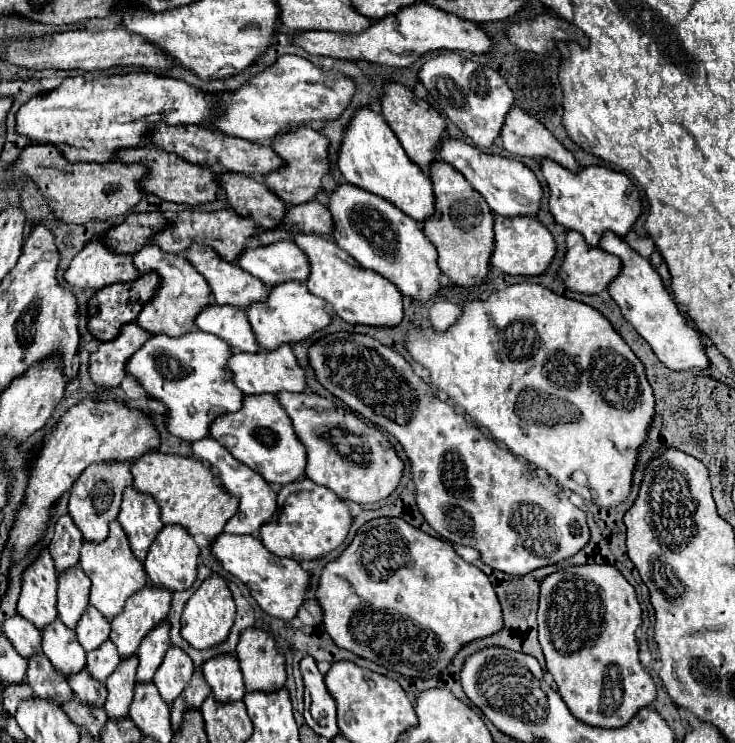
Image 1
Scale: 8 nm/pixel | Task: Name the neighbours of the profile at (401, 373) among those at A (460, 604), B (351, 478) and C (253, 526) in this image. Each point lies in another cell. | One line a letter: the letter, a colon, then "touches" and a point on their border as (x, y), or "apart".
A: touches (446, 540)
B: touches (366, 420)
C: apart

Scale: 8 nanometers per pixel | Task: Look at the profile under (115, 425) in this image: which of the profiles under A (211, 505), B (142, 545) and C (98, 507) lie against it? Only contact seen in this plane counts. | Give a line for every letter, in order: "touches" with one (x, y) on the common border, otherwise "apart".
A: touches (143, 454)
B: apart
C: touches (95, 463)

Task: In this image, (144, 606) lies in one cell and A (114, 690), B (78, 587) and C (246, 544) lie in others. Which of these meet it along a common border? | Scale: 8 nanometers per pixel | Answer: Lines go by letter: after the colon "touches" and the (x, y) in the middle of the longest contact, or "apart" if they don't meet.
A: touches (129, 657)
B: apart
C: apart

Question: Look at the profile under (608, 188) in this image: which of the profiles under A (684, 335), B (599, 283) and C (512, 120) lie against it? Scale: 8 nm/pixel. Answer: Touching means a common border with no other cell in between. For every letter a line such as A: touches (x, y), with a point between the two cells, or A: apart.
A: touches (611, 232)
B: touches (583, 237)
C: touches (561, 165)

